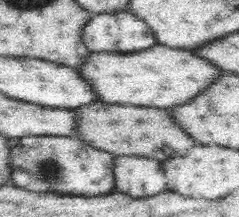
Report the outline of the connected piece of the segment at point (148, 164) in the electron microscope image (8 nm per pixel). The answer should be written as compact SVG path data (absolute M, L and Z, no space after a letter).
M118 156L115 163L117 187L114 191L135 198L152 197L169 190L163 162L143 156Z

